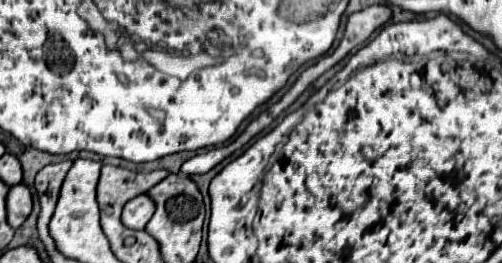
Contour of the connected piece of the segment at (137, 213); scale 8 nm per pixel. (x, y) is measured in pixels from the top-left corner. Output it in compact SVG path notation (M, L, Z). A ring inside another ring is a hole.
M138 195L124 205L122 223L128 229L144 229L152 215L154 215L152 199L148 199L148 195Z

